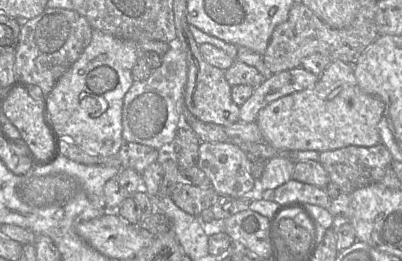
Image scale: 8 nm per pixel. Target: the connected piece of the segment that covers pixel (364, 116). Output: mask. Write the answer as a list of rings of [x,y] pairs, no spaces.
[[[341,60],[332,61],[319,75],[317,83],[309,89],[283,96],[260,110],[256,123],[263,141],[278,151],[323,151],[347,146],[372,147],[381,143],[378,123],[385,109],[378,97],[364,93],[356,81],[354,66]]]

